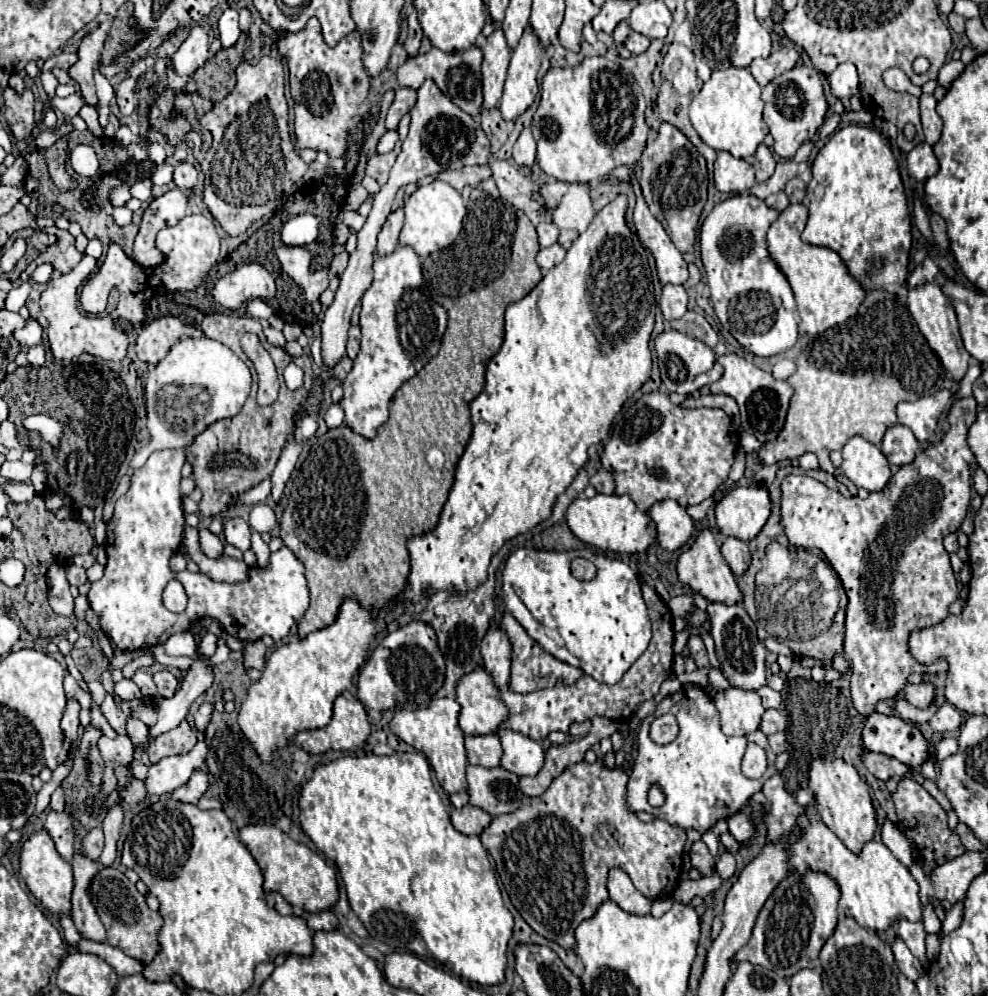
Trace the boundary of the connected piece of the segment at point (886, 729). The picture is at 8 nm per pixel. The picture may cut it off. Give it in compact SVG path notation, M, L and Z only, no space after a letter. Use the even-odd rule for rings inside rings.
M867 715L863 723L863 745L869 751L895 757L913 769L935 755L933 745L923 737L919 727L897 715Z

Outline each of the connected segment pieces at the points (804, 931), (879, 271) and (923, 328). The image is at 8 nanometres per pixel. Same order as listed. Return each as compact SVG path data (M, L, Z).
M811 871L807 875L797 875L791 873L787 875L775 889L777 897L771 895L767 899L767 903L763 905L757 923L753 927L751 939L747 941L747 945L733 957L735 961L751 961L755 965L767 967L767 969L775 969L783 979L793 977L797 971L809 967L809 969L819 969L819 951L825 945L825 941L829 939L829 935L833 933L835 925L837 925L837 903L839 903L839 889L835 885L835 881L819 871Z
M847 125L833 133L833 137L819 149L813 161L813 179L807 185L807 197L809 221L801 233L805 243L837 251L853 279L867 291L895 293L901 285L905 285L909 275L911 217L891 145L881 133L859 125Z
M925 283L925 285L915 287L915 289L909 291L907 307L909 307L919 331L927 339L929 347L935 351L935 355L939 355L943 367L953 375L955 381L961 381L965 371L967 371L971 355L963 347L959 325L957 325L957 315L955 315L955 309L953 309L949 297L943 295L943 291L941 291L941 287L937 283Z

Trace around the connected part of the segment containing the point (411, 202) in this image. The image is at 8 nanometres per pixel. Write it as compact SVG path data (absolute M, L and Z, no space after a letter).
M439 179L431 181L429 185L419 187L405 203L405 223L399 235L399 245L409 245L415 249L417 255L427 257L433 251L445 249L455 241L463 227L463 217L465 217L465 205L461 195L449 185Z

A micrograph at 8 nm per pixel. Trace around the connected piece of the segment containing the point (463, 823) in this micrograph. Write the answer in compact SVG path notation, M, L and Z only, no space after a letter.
M463 805L461 809L451 809L451 823L463 835L479 835L491 823L491 815L479 807Z

